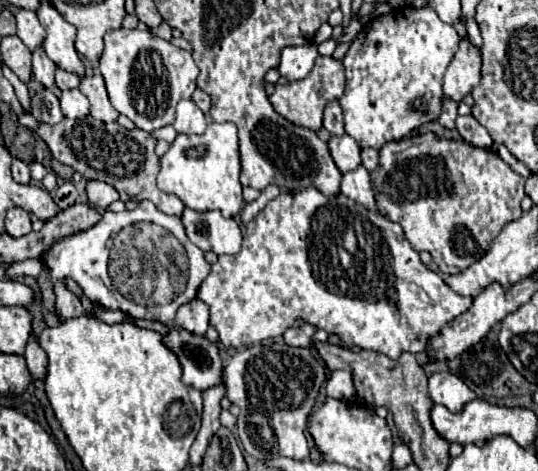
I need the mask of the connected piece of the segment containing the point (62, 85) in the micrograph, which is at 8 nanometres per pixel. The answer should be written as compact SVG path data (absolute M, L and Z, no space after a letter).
M56 70L56 86L60 90L70 90L70 88L78 88L80 78L76 78L76 74L68 74L66 70Z

